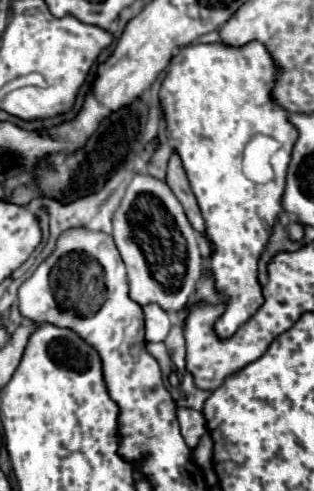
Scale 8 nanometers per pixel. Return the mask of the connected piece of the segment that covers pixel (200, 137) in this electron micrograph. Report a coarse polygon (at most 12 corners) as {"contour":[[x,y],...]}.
{"contour":[[258,41],[188,45],[160,89],[206,221],[230,339],[264,303],[288,163],[242,173],[254,135],[294,147]]}

